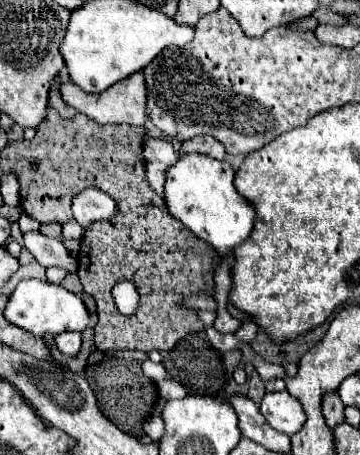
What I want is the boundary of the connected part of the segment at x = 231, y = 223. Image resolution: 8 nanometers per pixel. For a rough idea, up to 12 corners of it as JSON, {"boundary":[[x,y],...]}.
{"boundary":[[179,156],[169,214],[221,254],[247,240],[255,210],[229,162]]}

